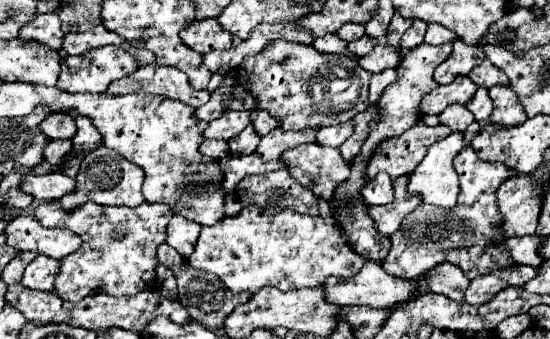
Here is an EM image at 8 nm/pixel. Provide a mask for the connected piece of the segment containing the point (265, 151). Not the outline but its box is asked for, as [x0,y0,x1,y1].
[258,128,318,160]

